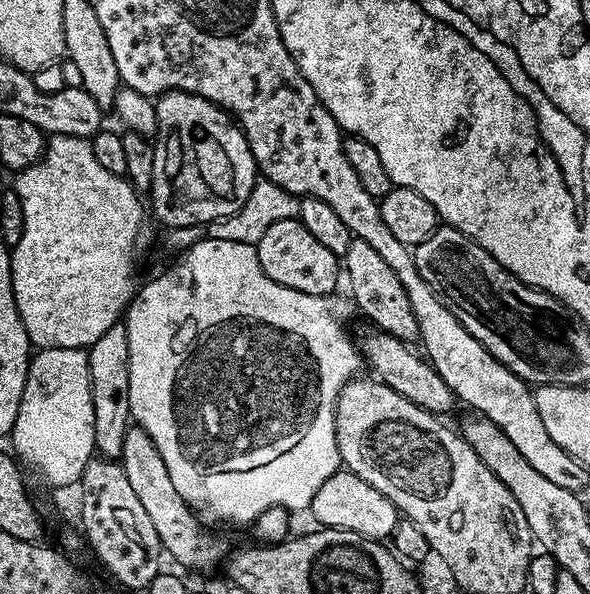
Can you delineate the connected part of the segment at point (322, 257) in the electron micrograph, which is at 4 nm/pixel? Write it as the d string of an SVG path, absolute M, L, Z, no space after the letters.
M300 219L284 220L275 222L275 226L267 226L267 234L259 238L255 247L259 266L263 266L267 278L279 282L279 286L312 296L329 298L334 295L332 292L337 288L337 272L339 276L339 258L312 235Z

